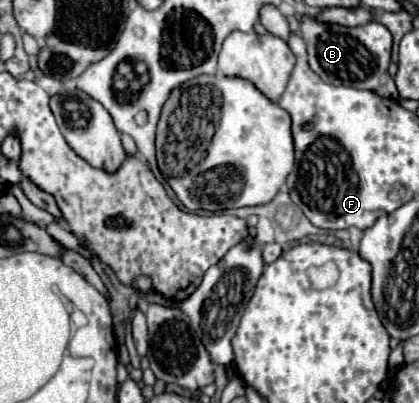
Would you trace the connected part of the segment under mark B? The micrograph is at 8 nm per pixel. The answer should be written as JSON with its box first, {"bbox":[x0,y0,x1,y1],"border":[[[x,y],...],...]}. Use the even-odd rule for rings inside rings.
{"bbox":[301,16,395,96],"border":[[[311,16],[301,20],[301,36],[307,44],[309,66],[323,78],[323,82],[333,86],[351,86],[379,92],[383,96],[395,96],[389,92],[385,82],[391,82],[387,76],[389,58],[391,58],[391,32],[379,22],[371,20],[363,26],[345,28],[345,26],[323,26]]]}

